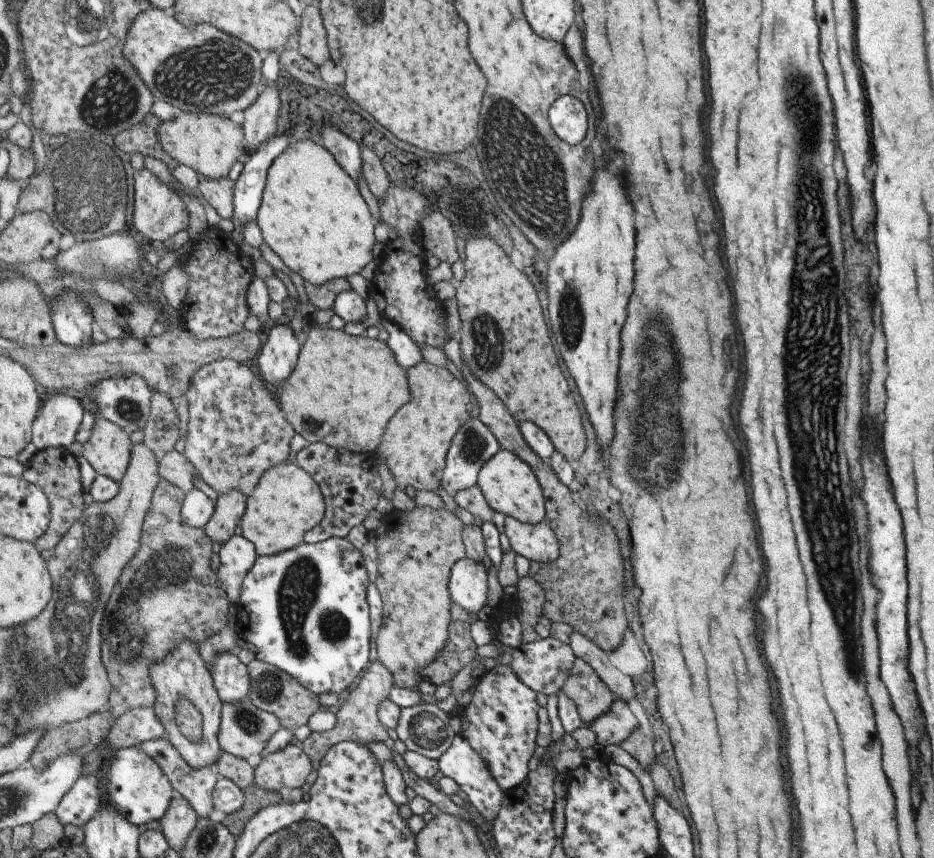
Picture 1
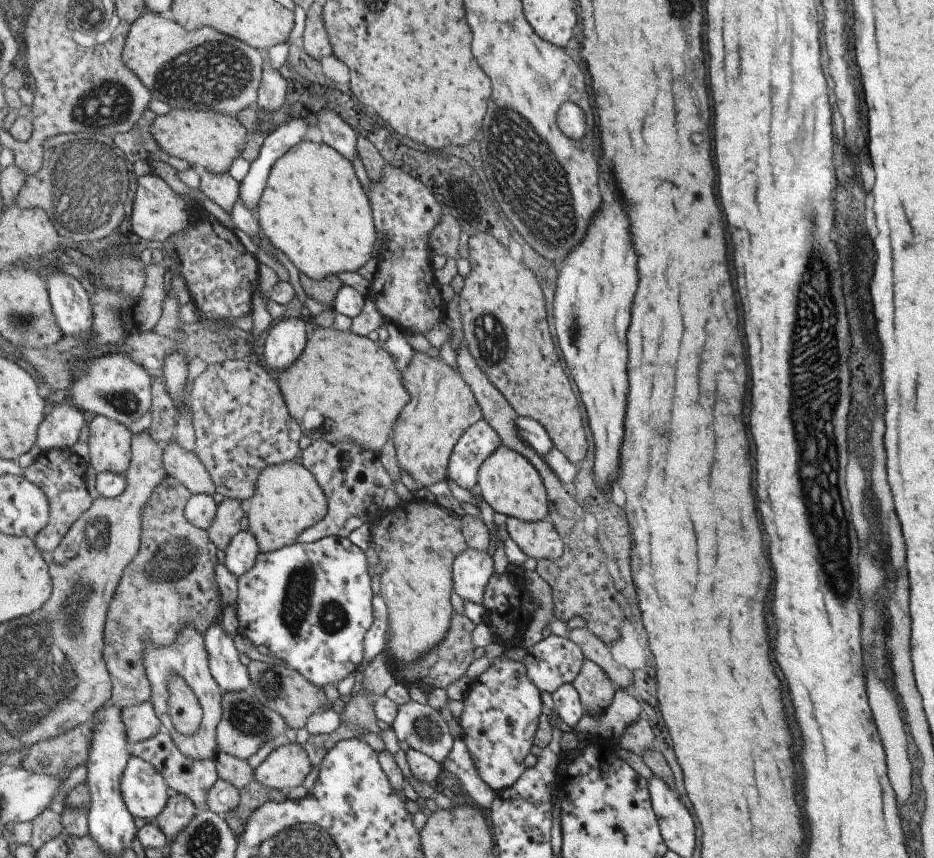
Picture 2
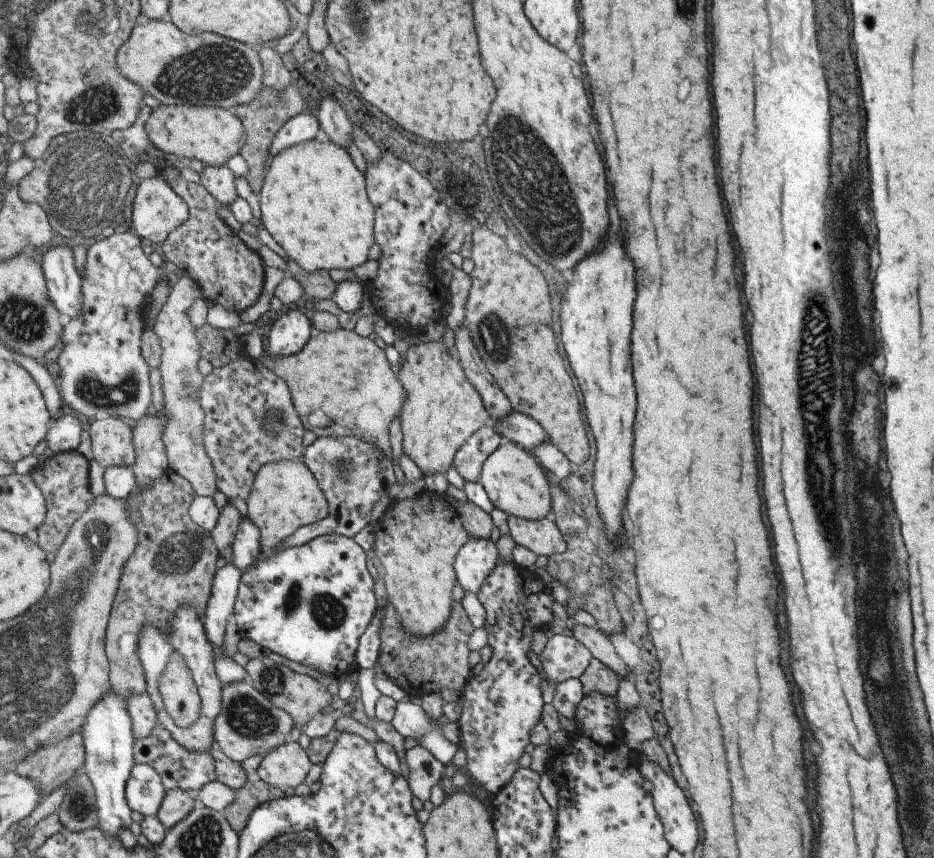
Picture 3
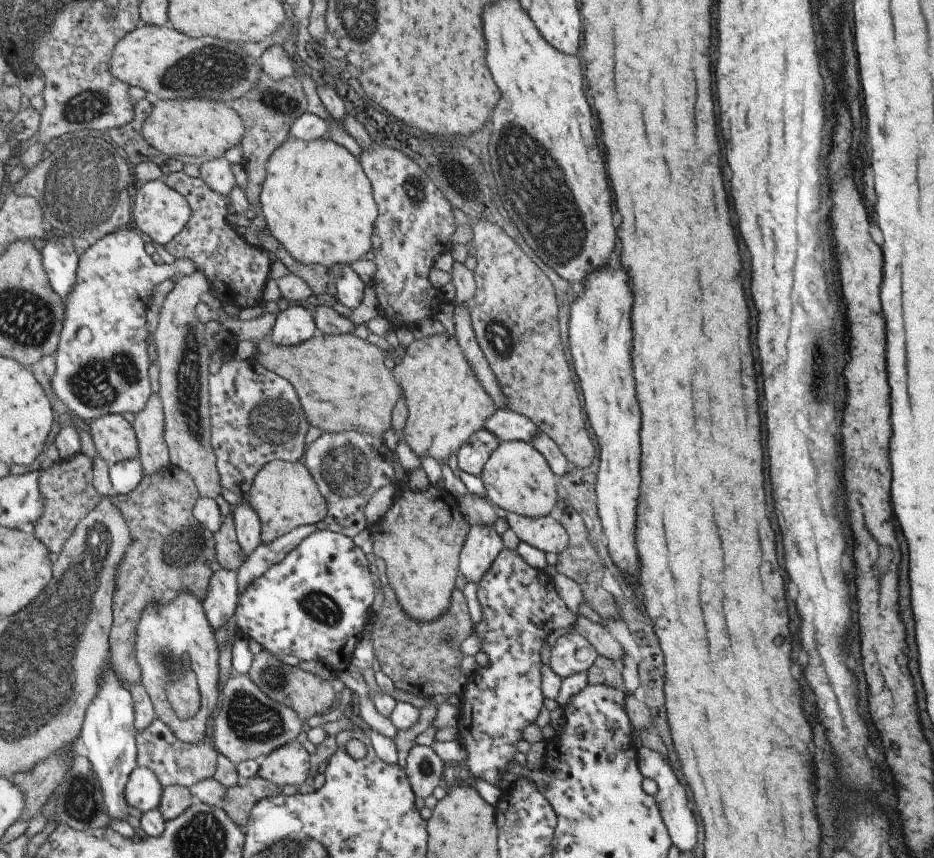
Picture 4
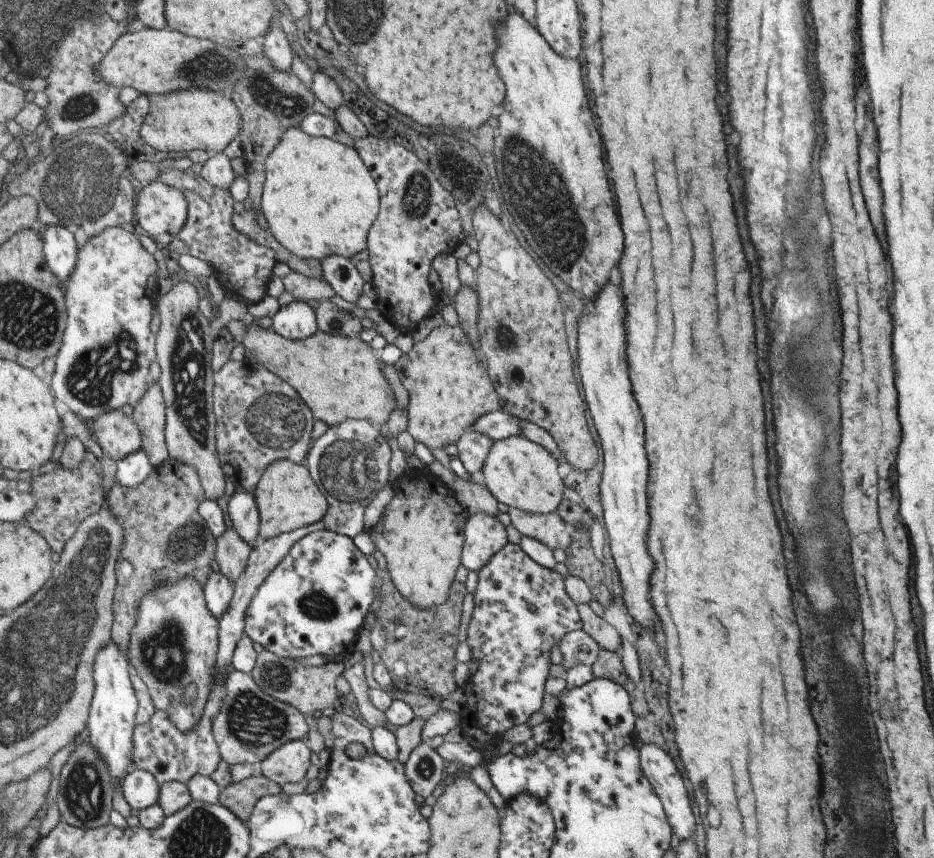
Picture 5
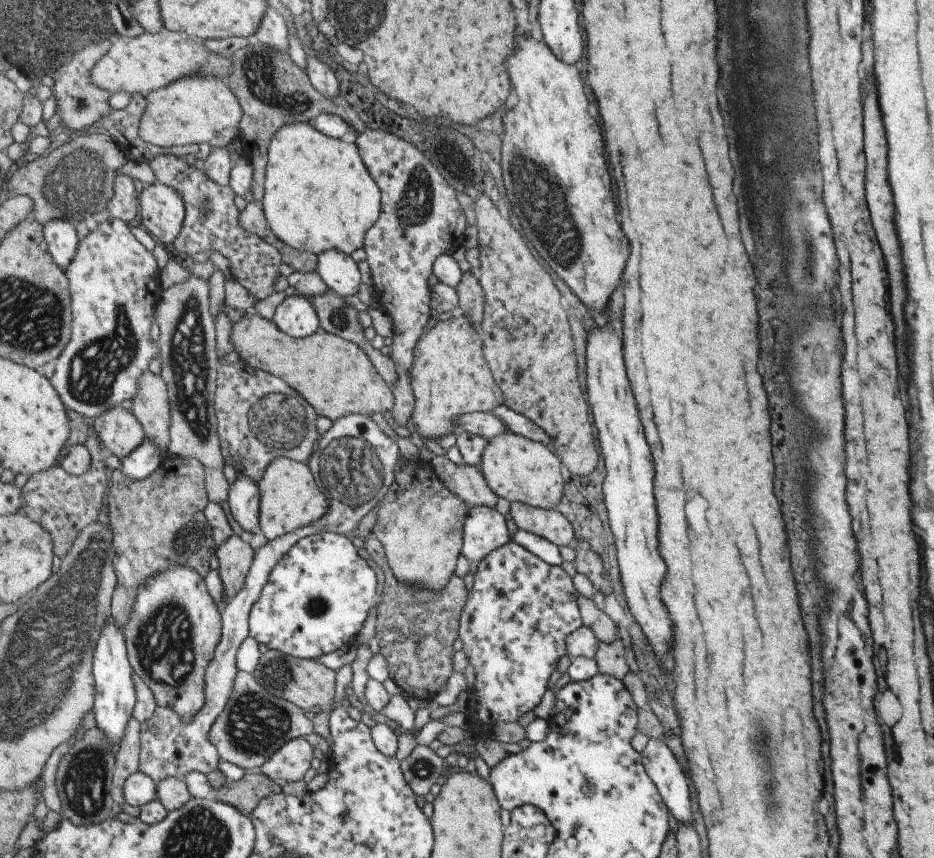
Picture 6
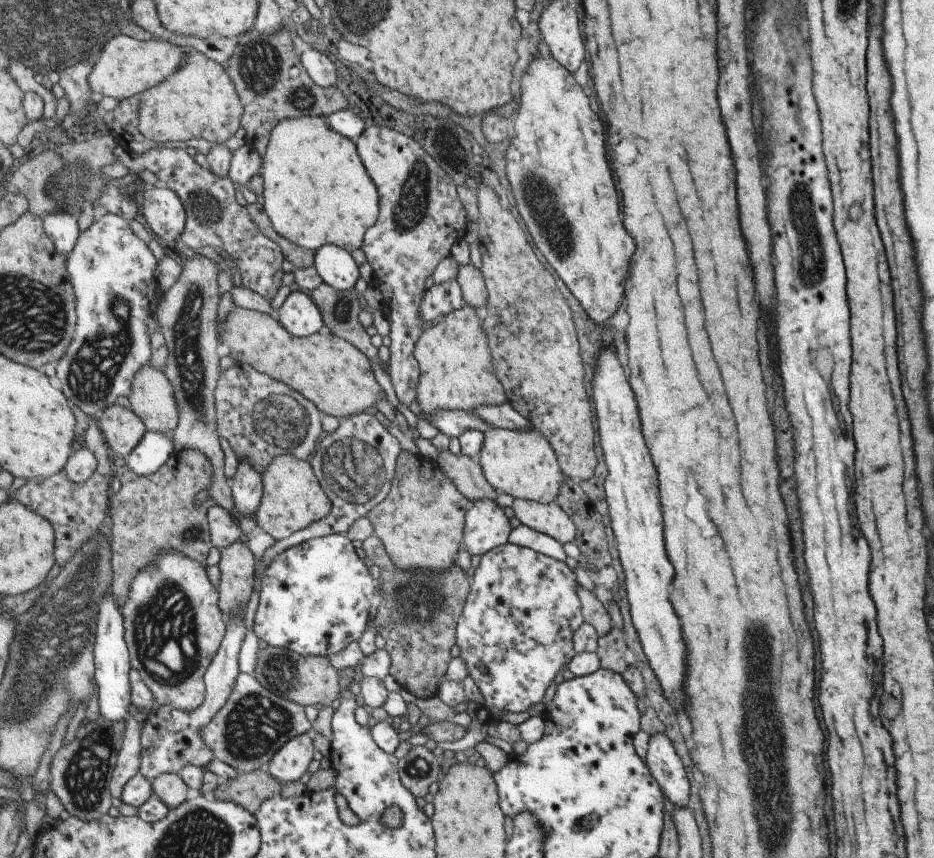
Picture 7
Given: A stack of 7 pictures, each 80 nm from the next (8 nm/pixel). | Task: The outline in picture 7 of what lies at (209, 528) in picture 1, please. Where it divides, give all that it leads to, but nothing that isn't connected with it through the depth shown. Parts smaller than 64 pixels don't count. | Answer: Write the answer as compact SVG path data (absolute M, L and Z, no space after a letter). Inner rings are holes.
M240 540L220 552L222 583L218 588L219 606L227 620L227 617L245 614L245 608L255 592L253 576L257 560L253 552Z

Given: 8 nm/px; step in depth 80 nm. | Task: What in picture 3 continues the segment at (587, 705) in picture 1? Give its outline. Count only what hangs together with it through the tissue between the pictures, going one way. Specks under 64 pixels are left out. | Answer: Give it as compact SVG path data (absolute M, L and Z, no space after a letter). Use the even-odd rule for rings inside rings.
M593 658L589 661L580 679L583 683L584 695L597 691L604 695L613 696L616 694L619 684L618 674Z

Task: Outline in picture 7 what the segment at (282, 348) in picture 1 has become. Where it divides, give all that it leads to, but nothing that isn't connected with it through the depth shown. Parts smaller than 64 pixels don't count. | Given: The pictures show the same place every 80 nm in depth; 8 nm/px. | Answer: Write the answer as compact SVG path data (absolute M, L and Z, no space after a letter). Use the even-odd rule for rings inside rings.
M305 291L290 293L277 312L281 324L296 337L311 336L326 330L322 310L313 296Z

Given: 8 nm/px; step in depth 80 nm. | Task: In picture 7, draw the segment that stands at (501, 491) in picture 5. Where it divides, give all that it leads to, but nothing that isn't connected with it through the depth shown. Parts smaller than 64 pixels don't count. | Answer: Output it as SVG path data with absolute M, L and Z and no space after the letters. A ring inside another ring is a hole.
M491 427L484 432L484 445L480 452L480 463L486 479L499 491L513 498L540 503L557 500L562 490L565 474L550 440L535 428L504 429Z

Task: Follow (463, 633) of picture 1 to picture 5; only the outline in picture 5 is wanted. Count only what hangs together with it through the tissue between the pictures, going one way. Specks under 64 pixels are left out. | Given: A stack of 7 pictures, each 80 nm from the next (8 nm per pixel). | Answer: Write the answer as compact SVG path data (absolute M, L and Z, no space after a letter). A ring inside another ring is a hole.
M377 546L372 560L379 569L378 579L382 592L380 609L375 614L376 623L371 628L371 643L387 665L394 685L398 690L413 694L444 698L451 696L453 690L459 687L452 674L459 661L456 656L457 638L461 628L463 598L469 591L465 583L455 581L443 604L424 609L401 594L390 575L388 560Z

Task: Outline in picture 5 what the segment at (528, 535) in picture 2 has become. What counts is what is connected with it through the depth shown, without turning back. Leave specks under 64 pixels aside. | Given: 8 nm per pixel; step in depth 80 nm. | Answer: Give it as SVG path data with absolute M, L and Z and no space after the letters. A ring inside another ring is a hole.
M510 507L507 512L512 526L522 535L530 536L550 546L553 550L566 550L573 530L558 513L532 513L519 507Z

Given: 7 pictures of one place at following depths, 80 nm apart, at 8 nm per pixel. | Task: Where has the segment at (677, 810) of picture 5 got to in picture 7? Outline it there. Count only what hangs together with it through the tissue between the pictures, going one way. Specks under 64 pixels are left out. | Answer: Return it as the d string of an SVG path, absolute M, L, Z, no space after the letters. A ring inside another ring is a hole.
M663 732L650 734L645 760L655 782L675 807L687 807L689 782L683 764Z

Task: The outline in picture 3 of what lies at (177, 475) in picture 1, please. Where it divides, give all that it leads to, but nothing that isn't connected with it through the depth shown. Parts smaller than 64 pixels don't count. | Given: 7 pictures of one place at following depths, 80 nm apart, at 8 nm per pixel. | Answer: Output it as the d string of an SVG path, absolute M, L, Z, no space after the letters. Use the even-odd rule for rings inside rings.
M184 274L171 288L165 308L157 320L155 332L160 338L164 355L162 356L162 381L165 393L166 424L164 443L167 447L170 468L193 484L199 497L211 497L218 490L218 476L214 460L206 447L206 410L199 402L202 384L206 380L206 362L197 328L189 318L191 306L203 299L204 294L198 280Z

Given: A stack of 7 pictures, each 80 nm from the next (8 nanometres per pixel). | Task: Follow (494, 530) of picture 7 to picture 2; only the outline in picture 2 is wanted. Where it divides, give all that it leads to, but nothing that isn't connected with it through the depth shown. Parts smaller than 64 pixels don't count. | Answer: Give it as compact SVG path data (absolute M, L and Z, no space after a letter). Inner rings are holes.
M469 546L459 558L454 560L454 590L464 601L469 599L477 604L482 604L486 596L486 588L494 574L495 560L493 560L493 555L491 556L486 550Z

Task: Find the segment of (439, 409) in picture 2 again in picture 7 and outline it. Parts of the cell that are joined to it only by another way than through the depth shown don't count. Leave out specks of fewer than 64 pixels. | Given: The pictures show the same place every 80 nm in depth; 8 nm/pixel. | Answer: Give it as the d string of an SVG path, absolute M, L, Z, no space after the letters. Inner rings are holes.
M465 305L463 308L448 314L443 322L436 323L425 329L416 344L416 357L422 370L418 390L418 402L420 415L430 422L430 418L439 411L467 410L472 412L481 405L500 405L509 402L504 384L499 380L492 357L492 350L485 330L483 312L473 305Z

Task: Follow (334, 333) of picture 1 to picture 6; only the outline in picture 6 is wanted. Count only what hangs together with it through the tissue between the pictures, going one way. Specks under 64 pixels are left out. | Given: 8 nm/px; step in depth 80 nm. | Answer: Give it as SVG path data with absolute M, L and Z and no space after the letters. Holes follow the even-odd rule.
M247 310L232 325L229 339L240 360L286 380L313 404L319 416L333 422L349 415L369 417L375 412L382 414L395 408L393 388L375 368L366 350L323 328L310 337L298 339L283 332L273 318L268 320L254 310Z

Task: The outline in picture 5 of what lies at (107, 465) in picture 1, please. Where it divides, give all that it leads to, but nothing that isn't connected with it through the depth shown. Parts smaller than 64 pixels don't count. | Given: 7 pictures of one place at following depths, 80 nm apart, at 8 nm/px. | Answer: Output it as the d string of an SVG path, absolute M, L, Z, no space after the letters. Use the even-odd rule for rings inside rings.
M119 410L102 414L92 423L93 433L102 446L103 455L120 461L143 446L142 430L133 415Z

